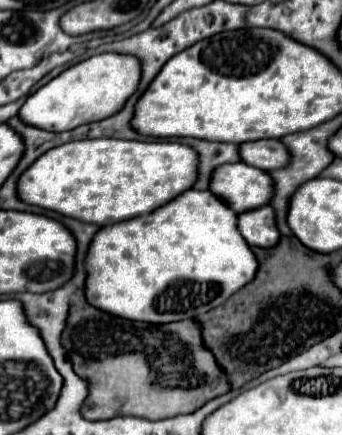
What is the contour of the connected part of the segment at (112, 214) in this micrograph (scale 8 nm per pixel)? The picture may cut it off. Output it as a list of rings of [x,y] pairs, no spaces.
[[[84,139],[70,141],[40,155],[18,177],[18,199],[98,227],[146,215],[196,181],[198,155],[182,143]]]

